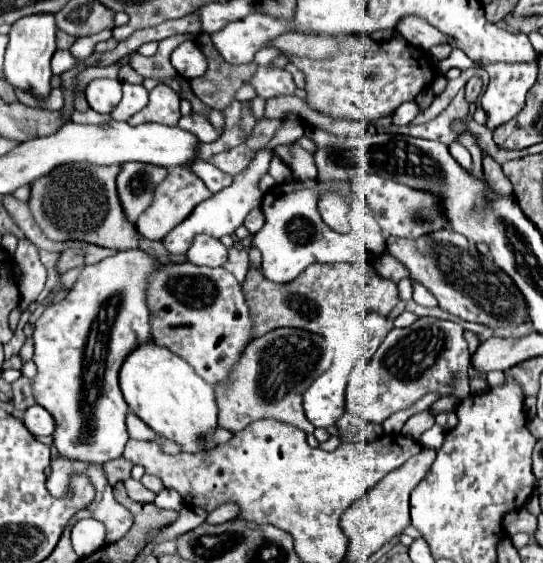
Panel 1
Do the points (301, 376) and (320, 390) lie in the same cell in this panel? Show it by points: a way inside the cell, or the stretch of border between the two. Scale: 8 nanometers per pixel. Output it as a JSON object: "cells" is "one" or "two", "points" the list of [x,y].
{"cells":"two","points":[[315,429],[308,422],[304,414],[304,392],[310,388],[318,376],[321,376],[321,373],[330,368]]}

